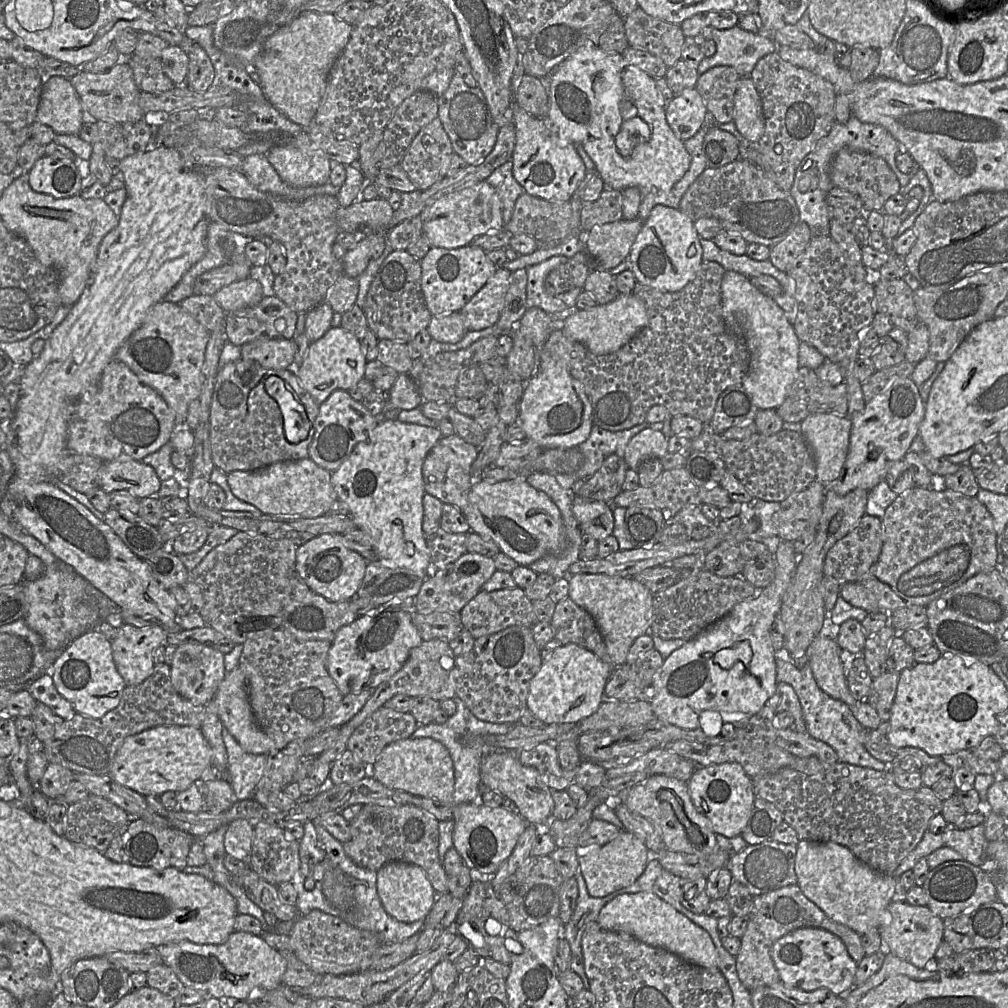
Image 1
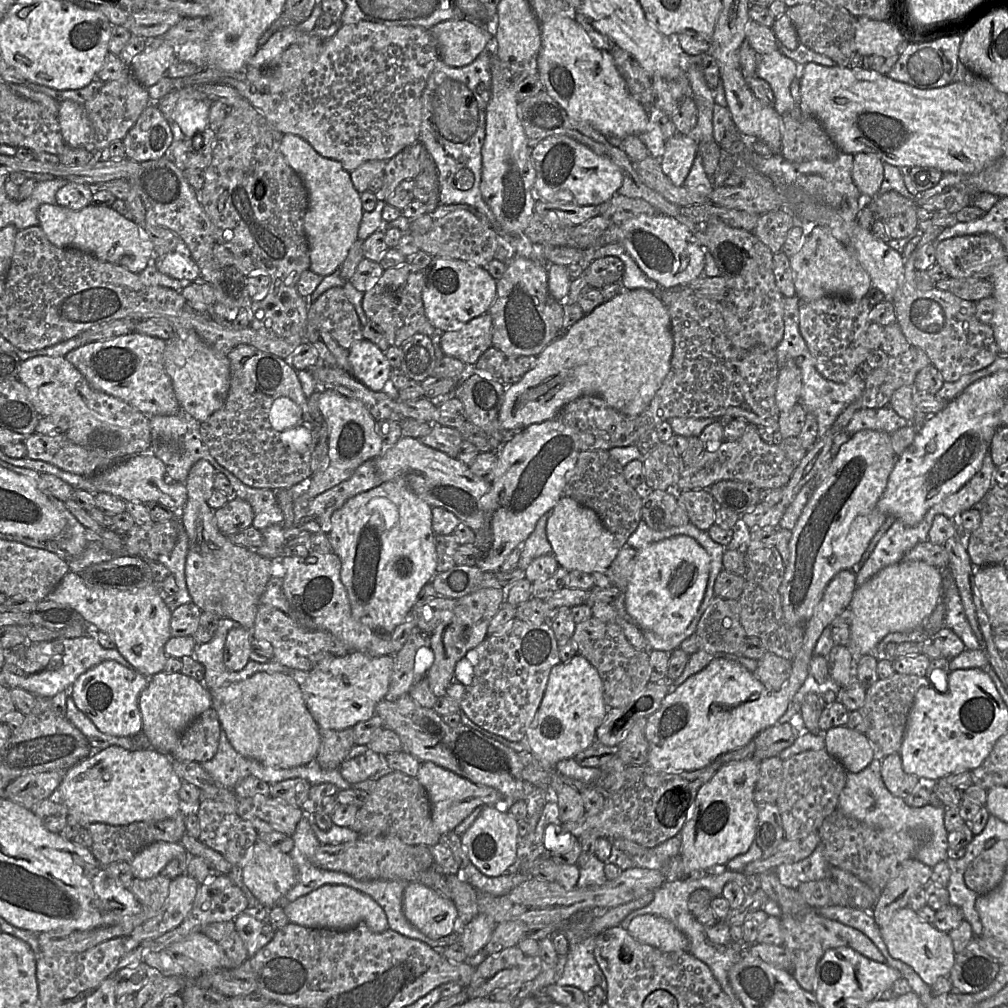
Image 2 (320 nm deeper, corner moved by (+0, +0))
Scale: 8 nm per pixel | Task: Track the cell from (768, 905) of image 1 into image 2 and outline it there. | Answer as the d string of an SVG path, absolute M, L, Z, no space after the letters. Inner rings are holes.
M774 870L760 873L759 881L761 888L768 897L776 902L781 909L780 921L784 938L783 946L791 955L793 963L791 974L806 991L813 992L815 990L817 964L829 949L843 946L850 947L876 962L886 962L883 954L865 934L838 921L821 916L817 909L806 903L797 889L781 884Z

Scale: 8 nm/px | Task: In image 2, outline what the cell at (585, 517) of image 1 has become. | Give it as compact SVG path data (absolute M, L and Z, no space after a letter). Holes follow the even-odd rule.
M562 496L550 512L546 535L559 565L569 572L577 570L591 574L604 570L612 564L620 550L596 512L567 496Z

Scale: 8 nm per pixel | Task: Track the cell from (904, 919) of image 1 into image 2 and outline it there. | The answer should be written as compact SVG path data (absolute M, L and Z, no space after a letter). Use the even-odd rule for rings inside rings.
M907 906L897 910L880 932L890 956L911 966L927 985L933 986L939 977L950 974L956 955L950 936L921 919L914 910Z

